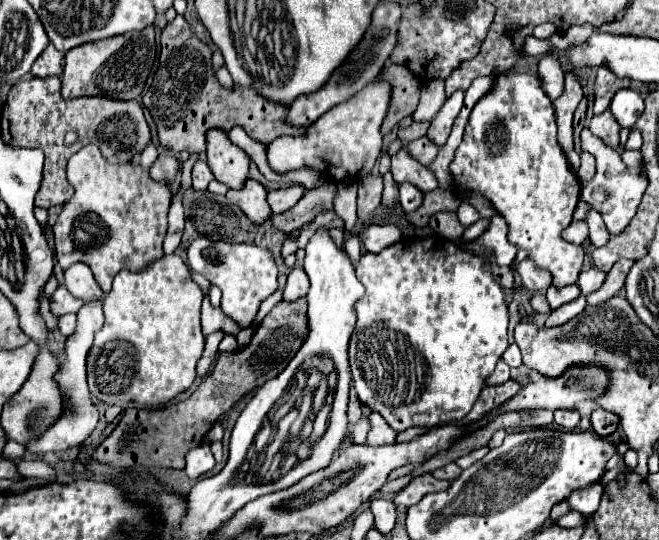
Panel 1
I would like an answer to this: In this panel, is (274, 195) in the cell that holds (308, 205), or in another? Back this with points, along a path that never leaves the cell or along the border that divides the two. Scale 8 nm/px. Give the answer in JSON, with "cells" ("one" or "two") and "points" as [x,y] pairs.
{"cells":"two","points":[[273,214],[279,215],[293,208],[303,198],[305,192],[308,191]]}

